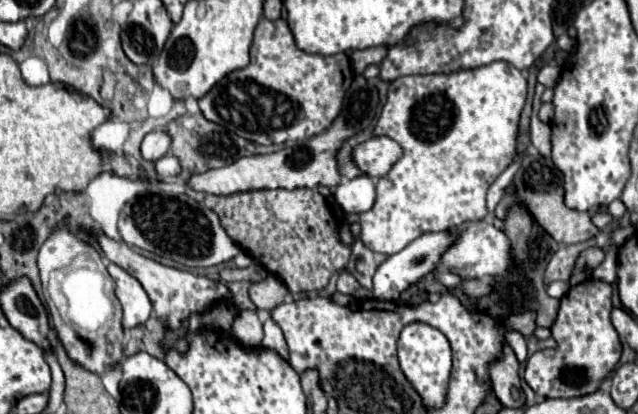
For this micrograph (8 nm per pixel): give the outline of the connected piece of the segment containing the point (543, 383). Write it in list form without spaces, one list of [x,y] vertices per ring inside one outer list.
[[[586,279],[586,281],[578,283],[576,287],[572,287],[562,297],[558,317],[550,329],[552,337],[560,343],[556,349],[538,351],[528,359],[526,373],[524,373],[526,383],[538,395],[544,395],[544,397],[582,397],[582,395],[588,395],[588,393],[594,393],[596,389],[600,389],[602,381],[616,367],[616,363],[620,361],[620,353],[622,353],[618,333],[610,321],[610,311],[612,311],[612,285],[610,283],[600,281],[600,279]]]

